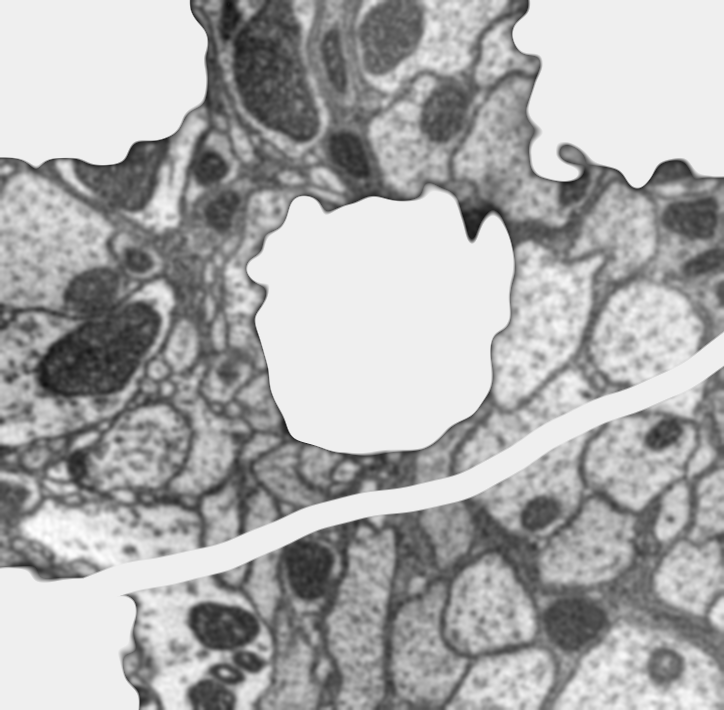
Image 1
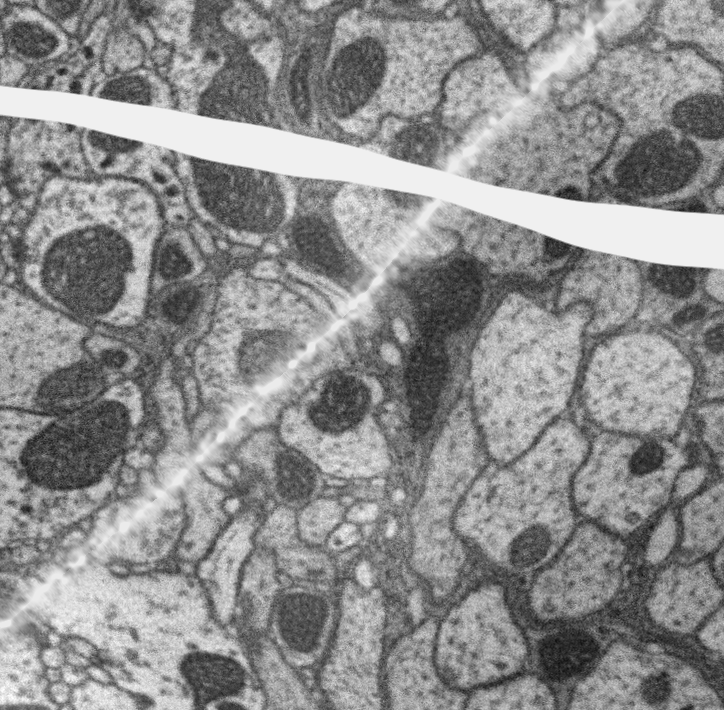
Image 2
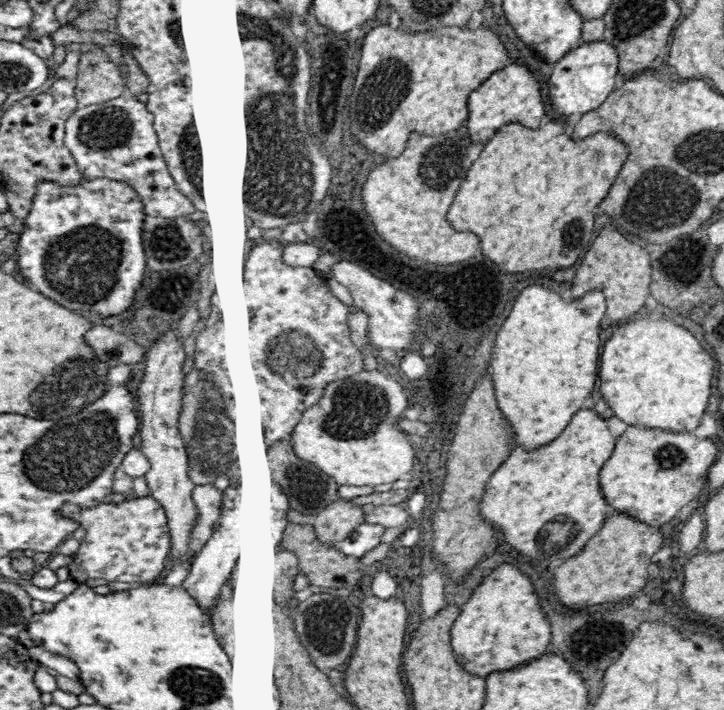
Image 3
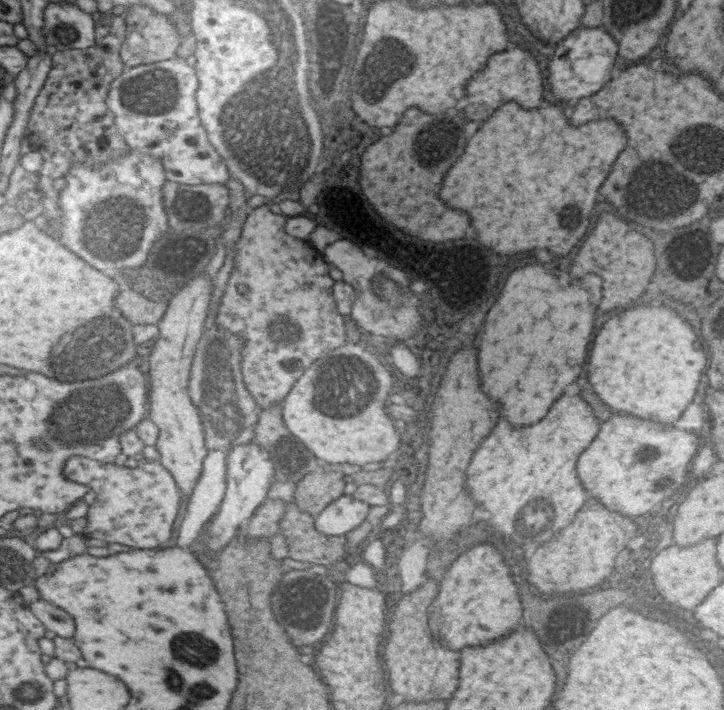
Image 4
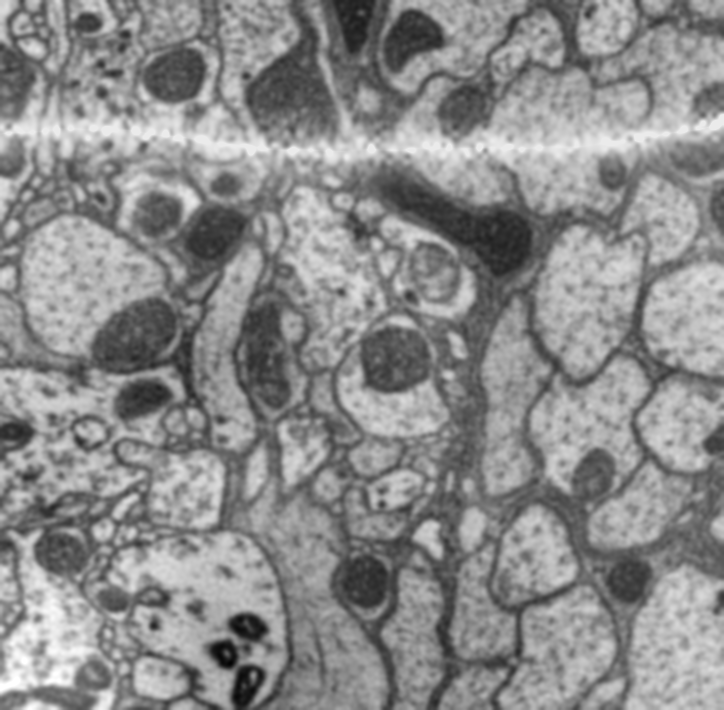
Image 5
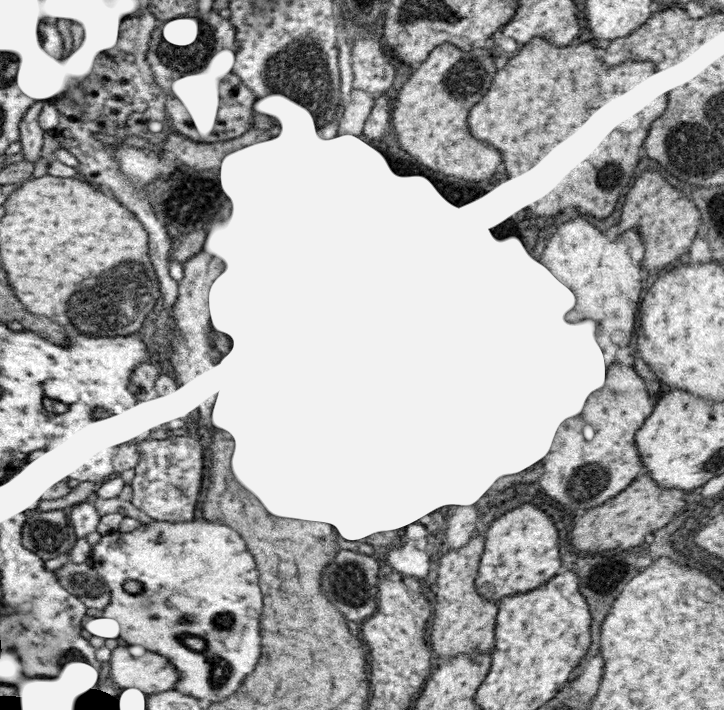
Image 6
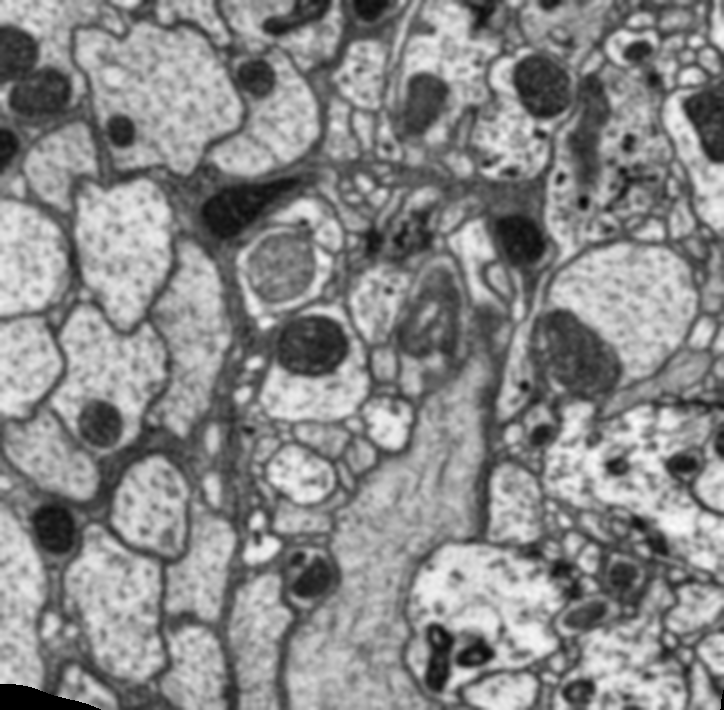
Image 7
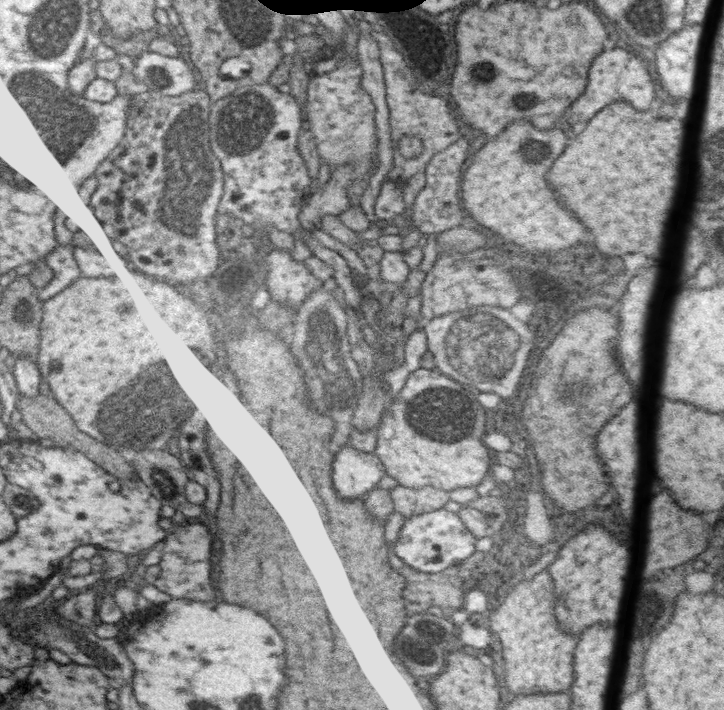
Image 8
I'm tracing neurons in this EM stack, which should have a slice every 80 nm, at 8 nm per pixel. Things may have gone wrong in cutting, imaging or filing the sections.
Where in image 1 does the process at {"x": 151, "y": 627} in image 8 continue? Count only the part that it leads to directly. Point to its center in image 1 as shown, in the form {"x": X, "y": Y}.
{"x": 186, "y": 622}

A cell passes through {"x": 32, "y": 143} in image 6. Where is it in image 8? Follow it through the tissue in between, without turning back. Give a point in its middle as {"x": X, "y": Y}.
{"x": 64, "y": 269}

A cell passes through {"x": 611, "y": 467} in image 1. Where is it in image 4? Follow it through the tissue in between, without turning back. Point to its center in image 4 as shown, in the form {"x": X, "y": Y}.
{"x": 632, "y": 464}

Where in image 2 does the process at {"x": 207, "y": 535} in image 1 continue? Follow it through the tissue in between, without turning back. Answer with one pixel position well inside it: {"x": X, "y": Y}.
{"x": 219, "y": 574}

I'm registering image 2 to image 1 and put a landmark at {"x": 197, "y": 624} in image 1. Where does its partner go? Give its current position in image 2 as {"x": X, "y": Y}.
{"x": 188, "y": 676}

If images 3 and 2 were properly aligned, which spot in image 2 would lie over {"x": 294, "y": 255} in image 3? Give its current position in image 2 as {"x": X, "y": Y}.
{"x": 271, "y": 266}

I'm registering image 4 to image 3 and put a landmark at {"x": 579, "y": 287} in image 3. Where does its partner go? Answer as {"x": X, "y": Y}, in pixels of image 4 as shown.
{"x": 572, "y": 280}

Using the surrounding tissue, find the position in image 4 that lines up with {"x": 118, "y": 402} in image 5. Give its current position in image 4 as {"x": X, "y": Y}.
{"x": 71, "y": 416}

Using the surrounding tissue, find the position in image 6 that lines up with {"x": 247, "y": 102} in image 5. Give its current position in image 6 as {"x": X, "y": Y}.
{"x": 251, "y": 76}

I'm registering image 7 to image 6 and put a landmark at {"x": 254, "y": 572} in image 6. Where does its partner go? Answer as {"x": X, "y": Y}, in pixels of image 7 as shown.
{"x": 414, "y": 580}

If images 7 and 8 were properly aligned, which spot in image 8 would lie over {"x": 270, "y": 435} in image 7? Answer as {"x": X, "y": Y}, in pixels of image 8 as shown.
{"x": 466, "y": 509}

